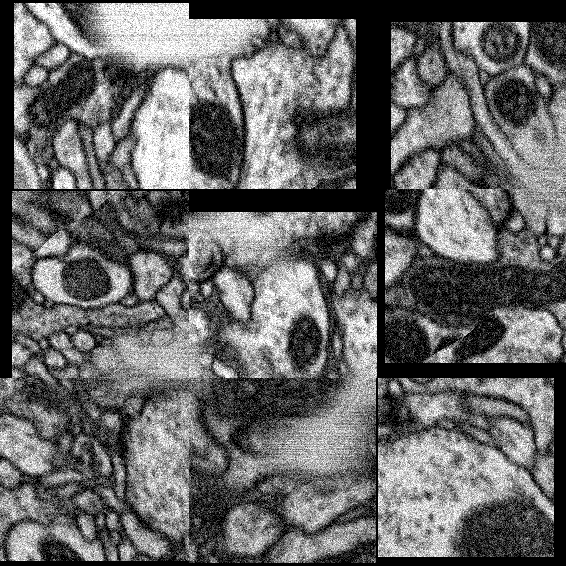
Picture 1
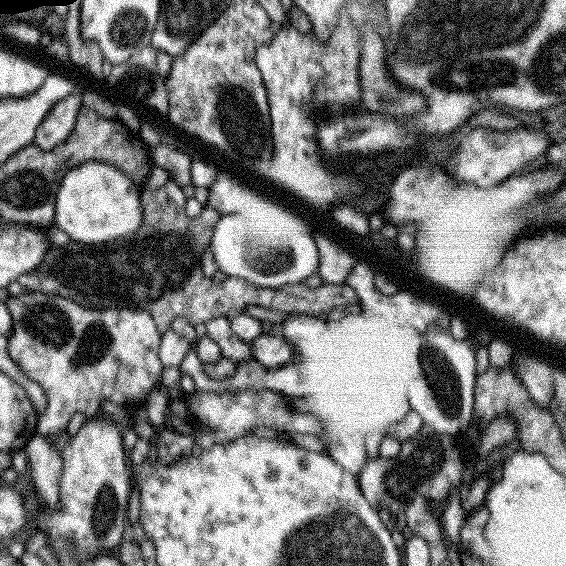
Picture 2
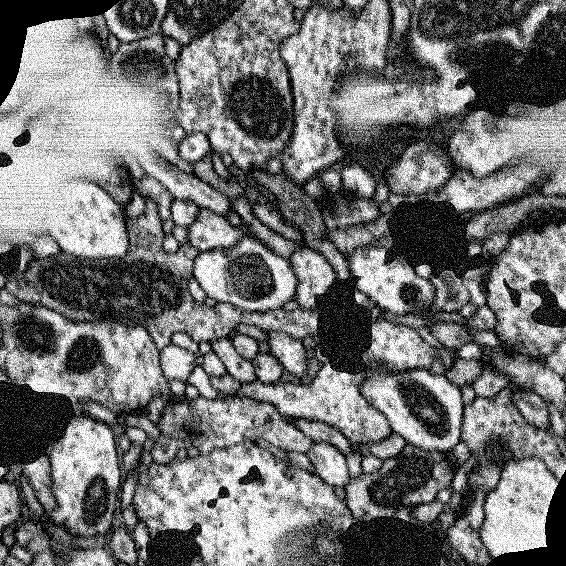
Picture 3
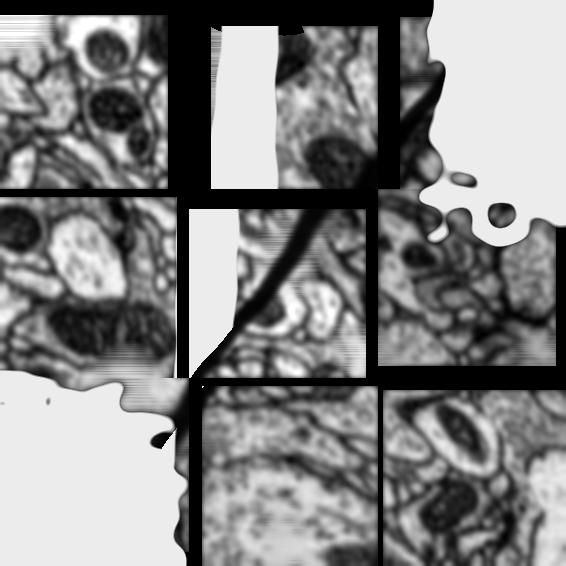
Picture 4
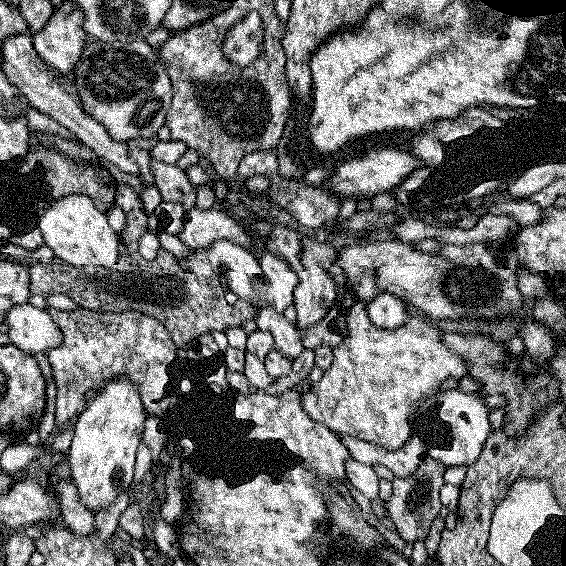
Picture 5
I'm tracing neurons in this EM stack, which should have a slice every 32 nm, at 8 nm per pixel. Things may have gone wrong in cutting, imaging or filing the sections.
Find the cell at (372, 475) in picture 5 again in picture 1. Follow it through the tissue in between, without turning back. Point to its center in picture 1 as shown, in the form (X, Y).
(517, 442)

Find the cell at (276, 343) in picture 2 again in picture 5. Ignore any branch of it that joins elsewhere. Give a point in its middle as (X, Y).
(276, 366)

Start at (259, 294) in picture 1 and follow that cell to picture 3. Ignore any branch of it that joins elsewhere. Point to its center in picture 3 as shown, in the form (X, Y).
(86, 477)

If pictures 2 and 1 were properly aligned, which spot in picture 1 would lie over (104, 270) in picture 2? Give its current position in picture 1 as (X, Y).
(463, 289)

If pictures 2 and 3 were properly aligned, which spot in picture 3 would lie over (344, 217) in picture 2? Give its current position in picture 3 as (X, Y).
(355, 179)

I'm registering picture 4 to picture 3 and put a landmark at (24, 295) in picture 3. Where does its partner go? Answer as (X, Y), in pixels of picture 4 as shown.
(34, 340)

